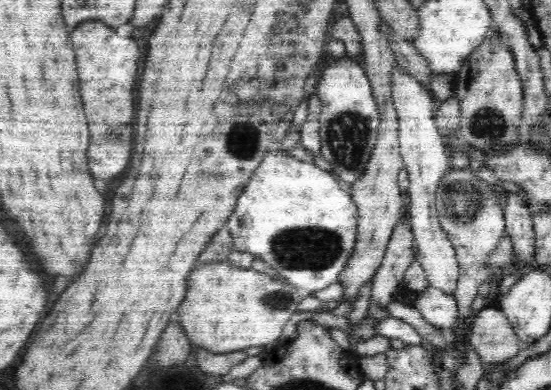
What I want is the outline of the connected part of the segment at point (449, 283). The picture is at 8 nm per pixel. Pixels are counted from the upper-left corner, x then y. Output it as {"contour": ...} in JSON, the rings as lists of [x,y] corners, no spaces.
{"contour":[[[400,64],[390,76],[391,96],[399,117],[399,148],[410,178],[410,187],[407,190],[410,195],[407,213],[408,224],[418,246],[416,258],[424,268],[429,285],[454,296],[459,275],[456,252],[447,234],[442,230],[435,205],[438,187],[445,175],[452,170],[452,163],[446,153],[448,144],[444,144],[444,137],[436,127],[435,99],[432,99],[431,91],[422,88],[422,84],[414,76],[410,76]]]}

